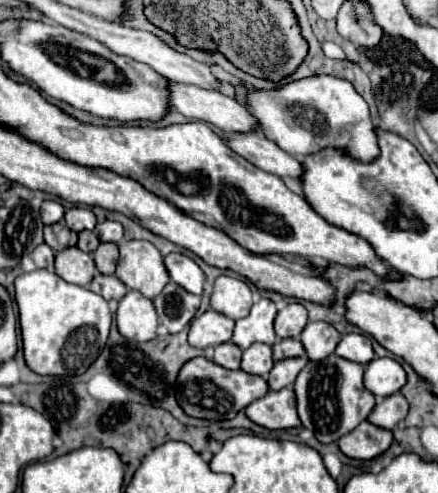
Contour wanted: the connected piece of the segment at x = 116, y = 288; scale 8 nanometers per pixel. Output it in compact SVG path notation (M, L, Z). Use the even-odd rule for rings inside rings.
M97 273L89 285L89 289L93 293L99 293L101 297L105 297L107 301L109 299L121 299L125 293L127 293L127 287L123 285L123 281L115 275L103 275L103 273Z

